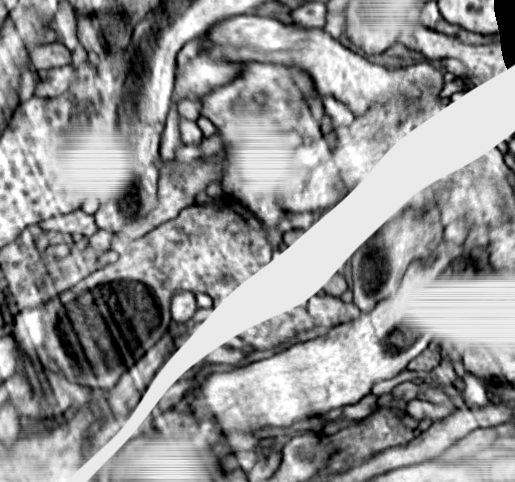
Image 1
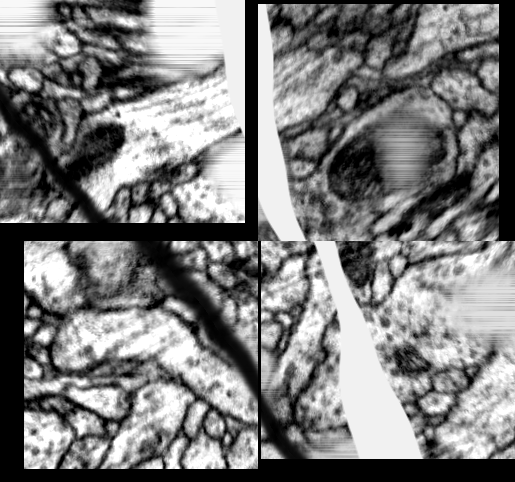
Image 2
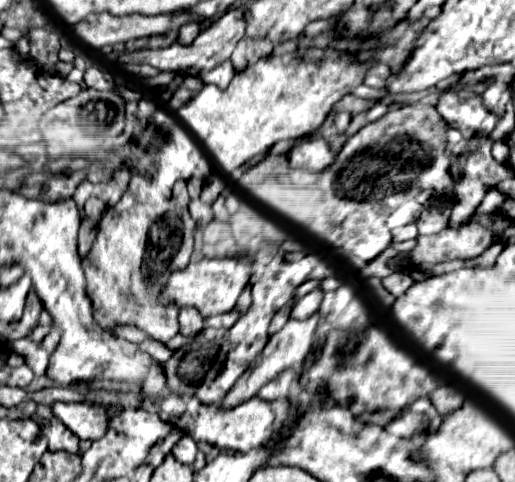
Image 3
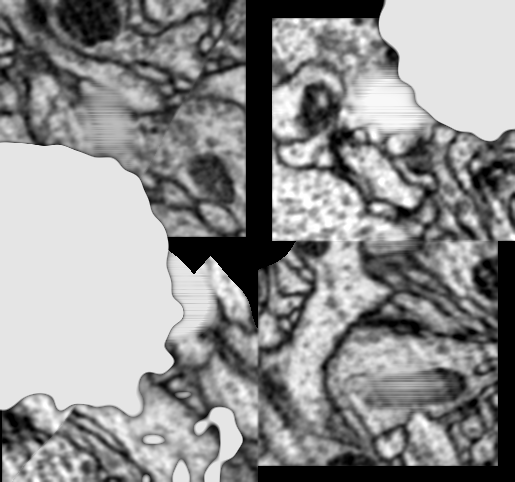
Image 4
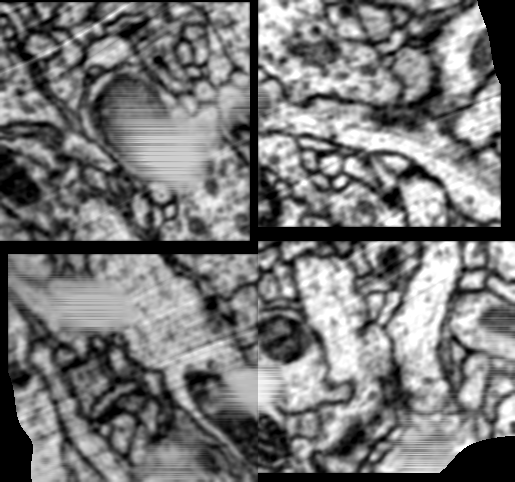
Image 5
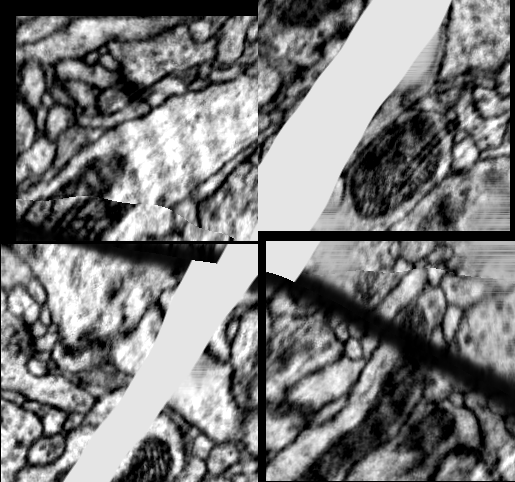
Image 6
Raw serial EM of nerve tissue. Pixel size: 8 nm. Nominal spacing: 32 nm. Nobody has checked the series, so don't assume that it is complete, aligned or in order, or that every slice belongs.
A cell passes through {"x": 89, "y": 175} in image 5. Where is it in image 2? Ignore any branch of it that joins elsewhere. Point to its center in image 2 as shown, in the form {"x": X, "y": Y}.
{"x": 347, "y": 98}

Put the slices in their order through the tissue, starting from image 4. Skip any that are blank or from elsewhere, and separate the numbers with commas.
4, 3, 2, 5, 1, 6

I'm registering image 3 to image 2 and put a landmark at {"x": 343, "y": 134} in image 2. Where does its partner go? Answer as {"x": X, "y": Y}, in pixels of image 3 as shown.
{"x": 341, "y": 148}

